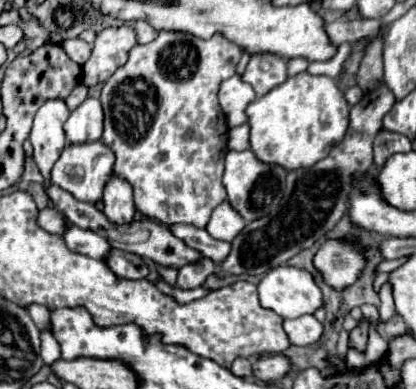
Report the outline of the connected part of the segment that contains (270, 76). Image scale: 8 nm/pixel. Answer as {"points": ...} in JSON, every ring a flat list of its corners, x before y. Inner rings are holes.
{"points":[[253,54,243,80,253,86,257,96,265,96,287,80,287,60,275,54]]}

